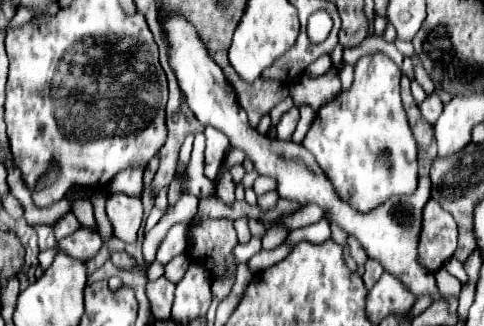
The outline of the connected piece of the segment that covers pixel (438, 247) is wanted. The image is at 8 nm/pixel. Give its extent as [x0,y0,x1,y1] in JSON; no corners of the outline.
[418,199,456,271]

